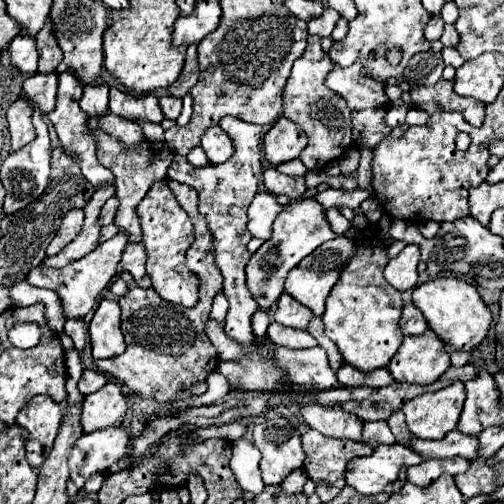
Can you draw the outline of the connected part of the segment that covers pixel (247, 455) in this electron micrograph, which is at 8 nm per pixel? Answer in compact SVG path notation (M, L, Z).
M245 437L235 439L231 443L231 448L230 468L235 473L239 485L253 495L261 493L265 483L259 473L259 459L261 459L259 449Z

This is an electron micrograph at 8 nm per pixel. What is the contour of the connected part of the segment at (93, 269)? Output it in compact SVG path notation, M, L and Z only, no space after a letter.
M119 231L115 237L101 243L91 253L87 253L85 257L69 263L63 269L45 269L41 265L31 269L31 273L27 275L27 281L35 287L45 287L45 289L57 291L61 301L63 301L65 317L81 319L93 309L93 303L97 303L97 297L103 293L103 289L107 289L111 285L113 277L117 275L117 265L121 261L121 253L123 253L125 245L127 245L127 233Z

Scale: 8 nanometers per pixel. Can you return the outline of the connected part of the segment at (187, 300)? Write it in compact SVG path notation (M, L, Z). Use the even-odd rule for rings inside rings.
M161 179L151 185L145 199L139 203L139 219L143 227L143 245L147 247L147 273L153 281L153 289L169 303L177 303L183 307L193 307L199 301L199 277L187 269L185 255L191 243L195 241L195 229L185 213L185 209L177 203L171 193L167 179Z

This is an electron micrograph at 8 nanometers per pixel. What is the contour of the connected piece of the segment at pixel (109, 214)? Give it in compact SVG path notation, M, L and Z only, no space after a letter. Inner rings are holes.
M111 197L111 199L103 205L103 209L101 209L99 223L101 223L101 225L111 225L111 223L113 223L113 219L115 219L117 207L119 207L119 199L117 199L117 197Z

